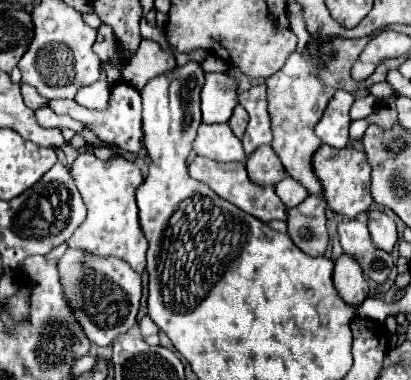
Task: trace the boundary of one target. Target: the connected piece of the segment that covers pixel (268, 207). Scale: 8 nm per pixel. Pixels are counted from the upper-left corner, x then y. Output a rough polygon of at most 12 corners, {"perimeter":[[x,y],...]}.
{"perimeter":[[196,157],[190,177],[256,219],[286,221],[274,187],[248,179],[244,163]]}

